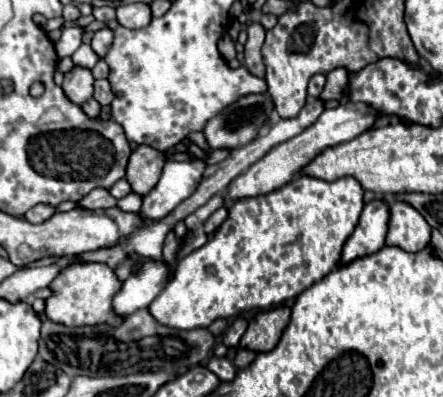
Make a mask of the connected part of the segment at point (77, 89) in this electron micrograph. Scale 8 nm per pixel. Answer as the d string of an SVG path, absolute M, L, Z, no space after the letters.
M73 66L63 80L63 90L69 96L71 102L75 104L83 104L93 96L93 74L89 68L83 66Z

